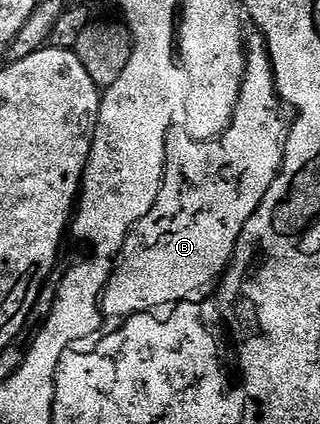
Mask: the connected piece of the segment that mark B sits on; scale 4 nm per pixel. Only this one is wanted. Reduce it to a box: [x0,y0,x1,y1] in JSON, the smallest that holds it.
[103,35,286,314]

